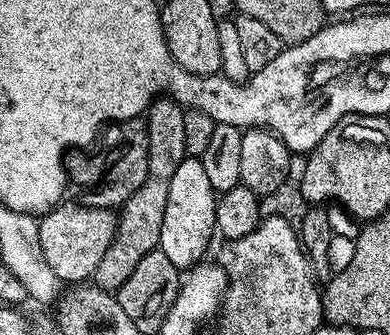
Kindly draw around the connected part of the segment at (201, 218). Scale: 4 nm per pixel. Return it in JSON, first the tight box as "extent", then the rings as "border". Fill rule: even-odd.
{"extent":[159,156,218,271],"border":[[[186,156],[171,178],[159,246],[163,255],[167,255],[171,263],[175,263],[178,271],[188,271],[206,260],[205,252],[217,233],[217,198],[218,194],[213,192],[211,182],[207,180],[207,170],[203,167],[201,158]]]}

